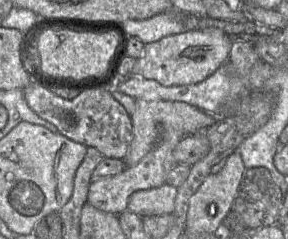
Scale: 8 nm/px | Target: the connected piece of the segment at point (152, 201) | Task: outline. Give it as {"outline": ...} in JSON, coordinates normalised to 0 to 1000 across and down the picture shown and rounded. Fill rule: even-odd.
{"outline":[[[583,770],[455,812],[441,879],[486,908],[597,895],[615,787]]]}

